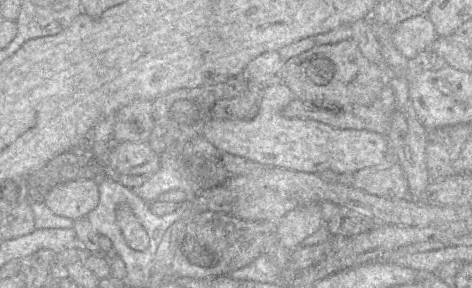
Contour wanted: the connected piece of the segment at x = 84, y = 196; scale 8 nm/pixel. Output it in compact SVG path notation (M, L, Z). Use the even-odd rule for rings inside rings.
M77 180L56 185L43 202L54 214L73 221L86 217L99 202L99 188L94 180Z

